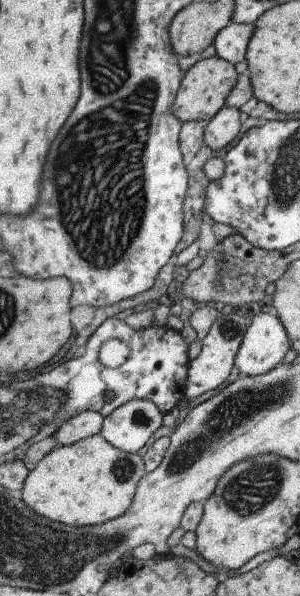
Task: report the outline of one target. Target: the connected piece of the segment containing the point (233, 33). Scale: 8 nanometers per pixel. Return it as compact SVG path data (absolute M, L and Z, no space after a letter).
M232 21L214 42L216 56L233 65L246 61L254 30L255 24L238 24Z

